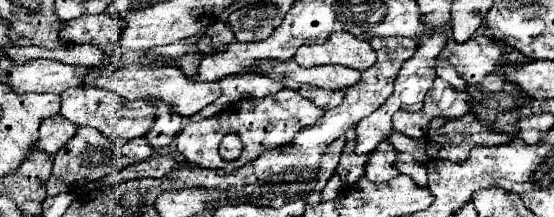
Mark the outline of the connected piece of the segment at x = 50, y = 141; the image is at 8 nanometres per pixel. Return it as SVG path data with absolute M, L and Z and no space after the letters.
M55 115L51 119L45 119L39 127L39 139L37 139L37 149L47 151L49 155L55 155L63 145L73 139L77 131L77 125L67 121L61 115Z

